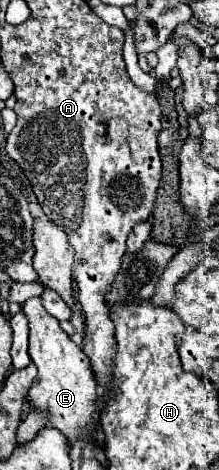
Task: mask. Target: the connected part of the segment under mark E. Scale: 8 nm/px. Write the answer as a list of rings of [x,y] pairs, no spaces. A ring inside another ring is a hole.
[[[39,297],[27,299],[23,303],[23,311],[29,319],[29,357],[31,363],[35,363],[37,367],[37,377],[29,387],[29,395],[27,395],[27,403],[31,405],[31,411],[47,413],[49,415],[47,427],[59,429],[65,435],[67,445],[71,445],[71,441],[75,441],[79,433],[91,433],[91,437],[97,437],[99,421],[95,413],[97,413],[99,397],[97,397],[97,381],[89,357],[59,327],[59,321],[45,311]]]

